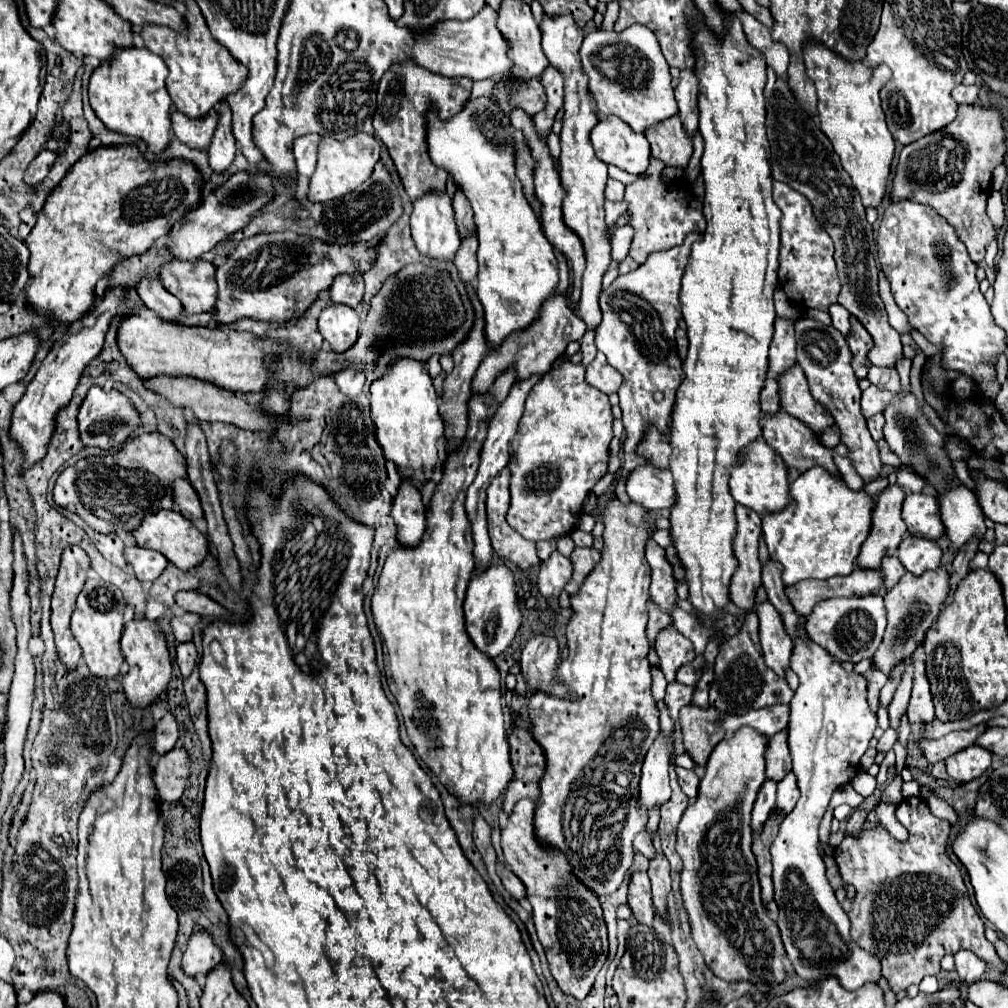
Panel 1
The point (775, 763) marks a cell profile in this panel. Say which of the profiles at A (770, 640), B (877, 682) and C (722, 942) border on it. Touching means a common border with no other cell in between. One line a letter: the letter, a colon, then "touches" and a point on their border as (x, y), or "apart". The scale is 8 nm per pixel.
A: apart
B: apart
C: touches (764, 759)

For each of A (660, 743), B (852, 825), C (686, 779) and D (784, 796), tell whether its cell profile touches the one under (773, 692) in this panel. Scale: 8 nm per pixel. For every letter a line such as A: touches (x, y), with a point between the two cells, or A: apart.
A: apart
B: apart
C: apart
D: apart

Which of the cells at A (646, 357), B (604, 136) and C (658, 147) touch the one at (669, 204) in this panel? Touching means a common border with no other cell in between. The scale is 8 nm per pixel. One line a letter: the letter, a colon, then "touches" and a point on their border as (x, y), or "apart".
A: touches (671, 247)
B: touches (648, 163)
C: touches (659, 159)

